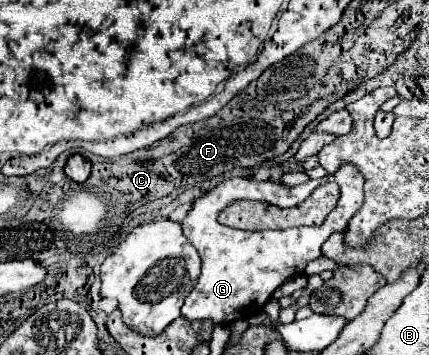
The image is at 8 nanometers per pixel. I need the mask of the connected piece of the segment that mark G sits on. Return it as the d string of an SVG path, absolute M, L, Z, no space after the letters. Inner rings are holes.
M343 165L335 175L323 179L309 179L301 185L287 187L281 181L255 181L251 177L229 177L213 187L209 193L195 199L193 209L183 219L183 235L199 251L201 275L193 291L187 295L181 317L189 321L211 319L215 325L229 325L239 319L249 319L261 311L271 299L273 291L283 281L297 277L305 271L305 265L321 255L321 245L335 231L345 231L349 219L359 211L363 203L363 175L353 165ZM327 181L335 181L341 189L341 197L333 213L327 215L321 227L295 227L283 231L239 231L217 223L217 215L235 199L257 199L281 208L290 208L303 203L311 191Z

